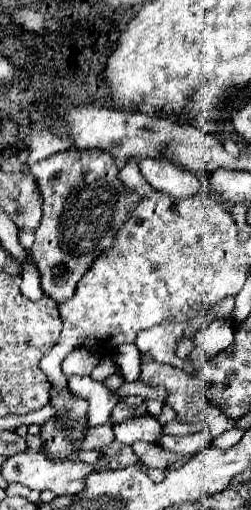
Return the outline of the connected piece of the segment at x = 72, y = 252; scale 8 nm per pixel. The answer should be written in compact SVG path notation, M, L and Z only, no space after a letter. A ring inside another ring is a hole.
M61 151L55 153L43 161L37 161L35 165L25 165L25 173L33 173L37 179L41 197L43 197L43 217L41 225L35 231L35 243L29 249L31 261L37 265L41 273L41 287L47 297L51 297L57 305L65 303L75 295L79 279L85 275L85 271L91 267L91 263L111 247L113 237L117 229L127 221L129 209L139 203L137 195L129 195L127 187L117 179L119 167L117 161L109 157L105 151Z

